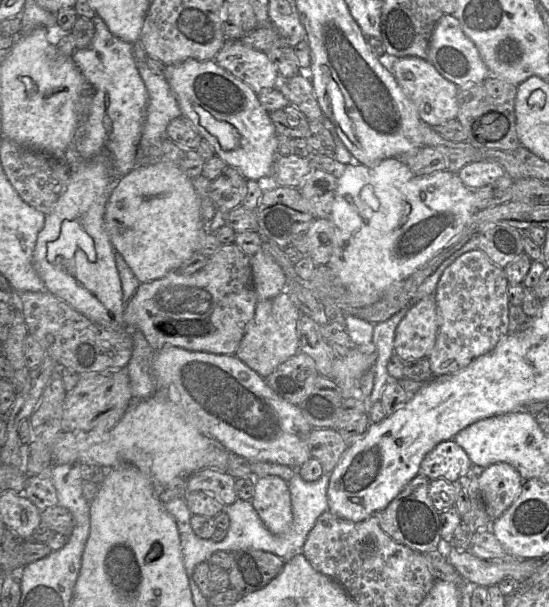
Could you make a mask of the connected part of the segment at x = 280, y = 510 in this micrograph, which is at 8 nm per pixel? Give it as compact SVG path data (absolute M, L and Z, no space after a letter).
M279 476L254 478L251 500L265 527L275 535L288 533L293 524L289 483Z

